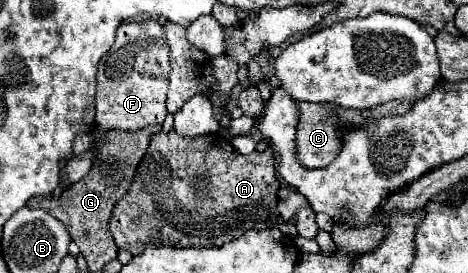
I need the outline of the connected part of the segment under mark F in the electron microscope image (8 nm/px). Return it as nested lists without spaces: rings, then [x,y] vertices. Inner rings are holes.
[[[158,21],[122,23],[116,41],[98,65],[96,127],[138,131],[148,125],[162,125],[166,117],[166,93],[170,79],[170,51],[164,41],[164,27]]]

